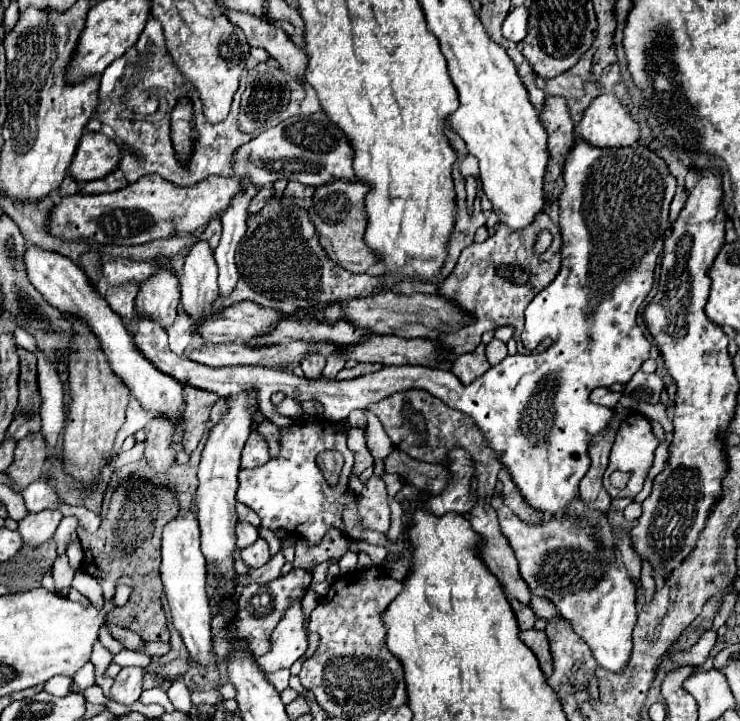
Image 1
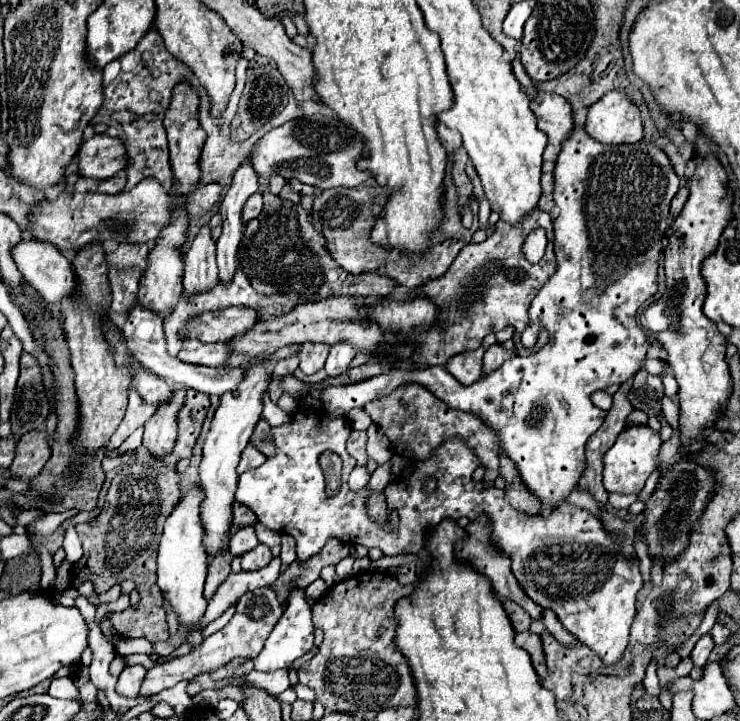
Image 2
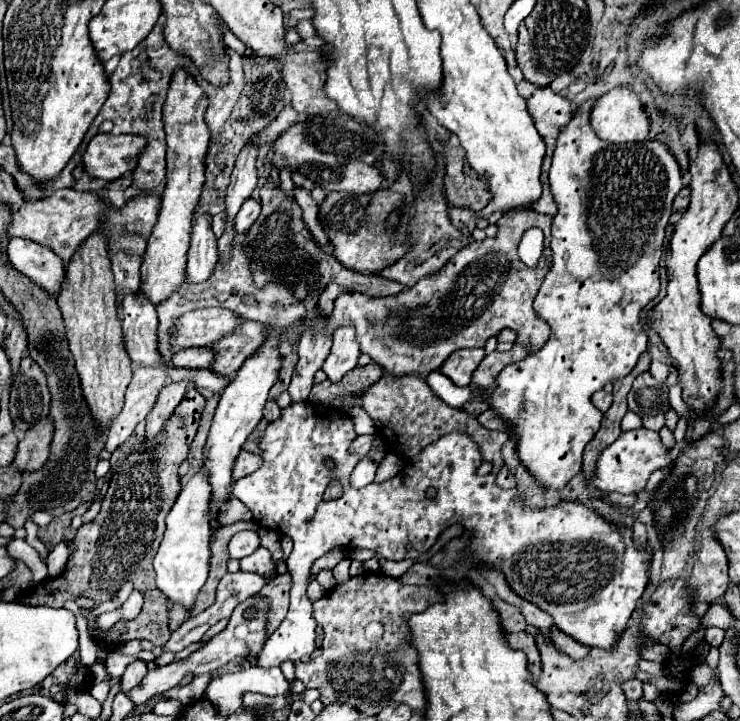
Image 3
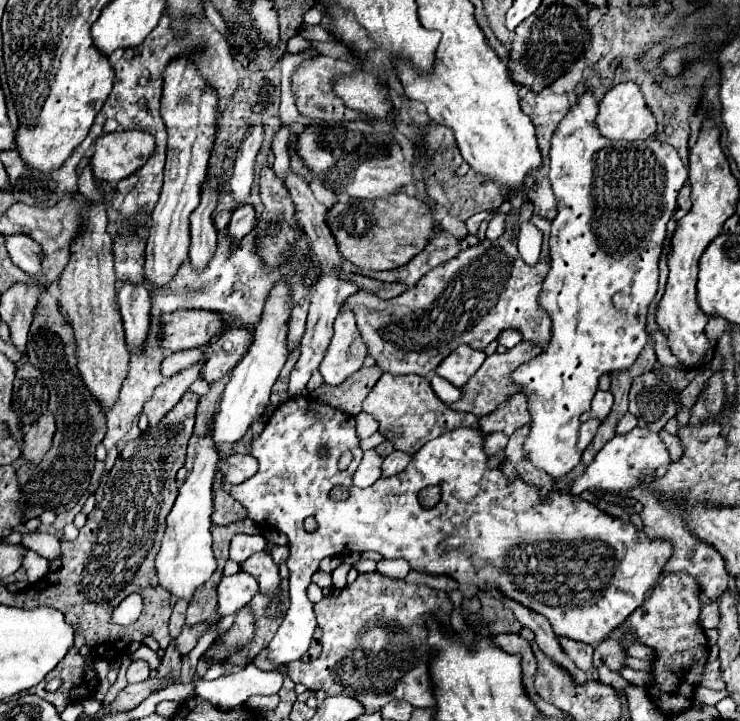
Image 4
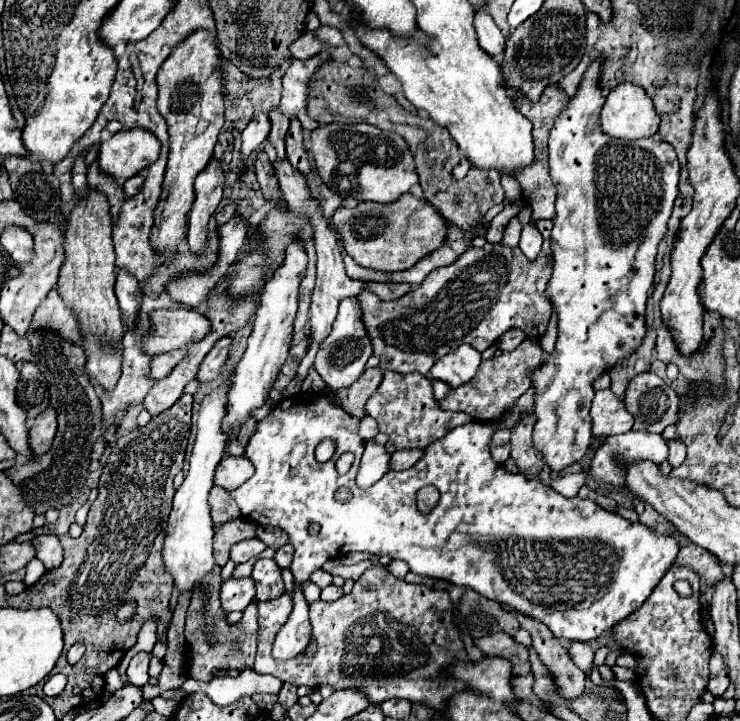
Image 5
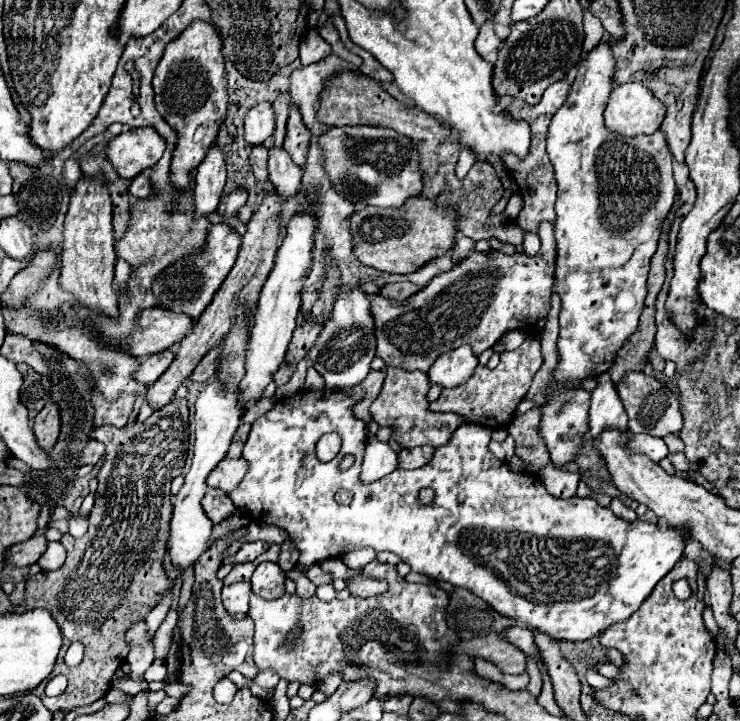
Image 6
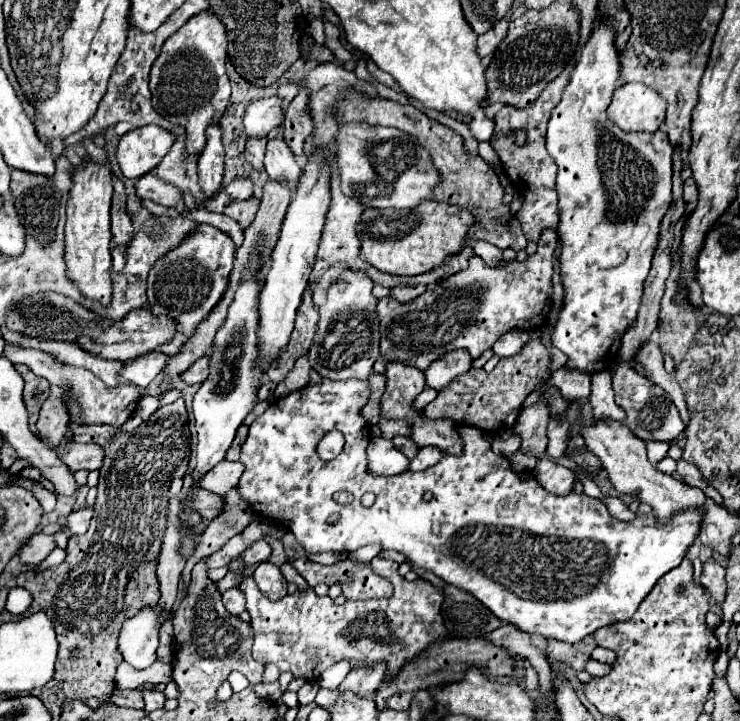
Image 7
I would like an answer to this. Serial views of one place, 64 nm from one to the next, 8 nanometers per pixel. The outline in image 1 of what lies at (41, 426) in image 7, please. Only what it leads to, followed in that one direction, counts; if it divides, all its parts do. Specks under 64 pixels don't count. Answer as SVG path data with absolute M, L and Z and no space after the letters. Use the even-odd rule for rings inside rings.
M40 432L22 438L16 446L16 458L12 466L6 470L6 474L14 480L14 490L22 492L28 484L38 480L42 476L46 460L48 450Z

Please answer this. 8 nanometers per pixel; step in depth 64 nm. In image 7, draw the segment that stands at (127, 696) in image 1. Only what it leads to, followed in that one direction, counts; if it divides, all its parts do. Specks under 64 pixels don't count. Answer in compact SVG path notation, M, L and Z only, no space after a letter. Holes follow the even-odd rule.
M144 606L136 616L128 618L118 636L118 652L136 670L144 670L156 662L158 630L172 618L172 612L164 612L162 606Z

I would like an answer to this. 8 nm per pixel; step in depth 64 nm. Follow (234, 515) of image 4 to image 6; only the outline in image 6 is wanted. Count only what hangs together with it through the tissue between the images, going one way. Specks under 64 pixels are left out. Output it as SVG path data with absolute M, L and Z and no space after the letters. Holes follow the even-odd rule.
M208 488L206 494L204 494L204 498L202 498L202 508L204 508L206 516L214 524L218 524L218 522L222 522L224 518L228 518L234 512L234 502L222 490L218 492L214 488Z

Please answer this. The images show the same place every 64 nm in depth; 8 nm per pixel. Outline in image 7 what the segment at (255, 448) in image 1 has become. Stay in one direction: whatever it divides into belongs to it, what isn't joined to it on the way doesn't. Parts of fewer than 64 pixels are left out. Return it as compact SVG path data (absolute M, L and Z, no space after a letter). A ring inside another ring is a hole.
M222 460L222 462L218 462L212 470L208 470L202 478L200 478L200 488L204 488L204 490L208 490L208 492L214 492L214 494L218 494L218 496L224 496L228 490L232 490L236 484L238 484L238 480L240 480L240 476L242 476L242 472L244 472L244 468L242 468L244 464L242 462L228 462L228 460Z

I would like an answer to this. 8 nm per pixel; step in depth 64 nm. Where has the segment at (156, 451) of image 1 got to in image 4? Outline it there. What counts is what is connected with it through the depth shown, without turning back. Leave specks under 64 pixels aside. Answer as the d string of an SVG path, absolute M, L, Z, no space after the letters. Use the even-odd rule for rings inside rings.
M194 364L186 370L180 370L178 374L166 378L154 390L152 398L144 404L144 414L150 418L150 424L160 422L160 418L164 418L164 414L178 404L178 400L190 388L190 384L200 378L200 370L202 370L202 364Z

